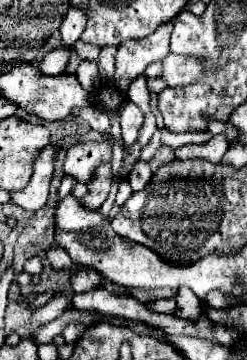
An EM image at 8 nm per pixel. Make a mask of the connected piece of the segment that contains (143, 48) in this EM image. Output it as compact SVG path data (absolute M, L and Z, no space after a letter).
M165 23L161 29L143 39L127 39L119 45L115 57L115 87L121 93L127 93L131 81L141 75L149 63L169 55L171 31L173 23Z

